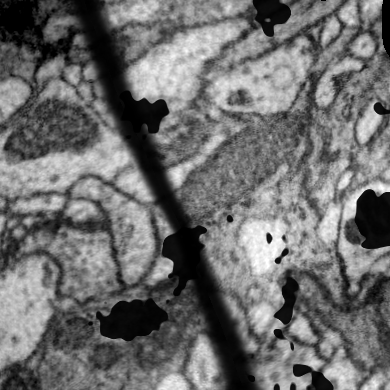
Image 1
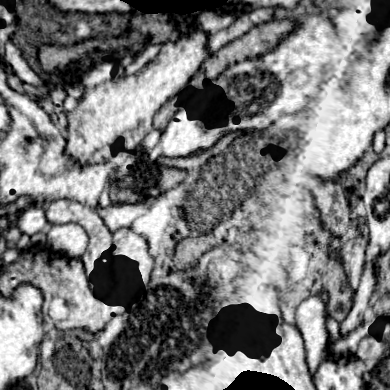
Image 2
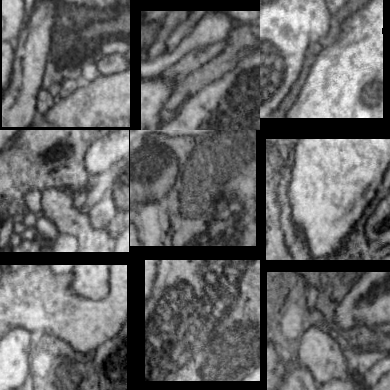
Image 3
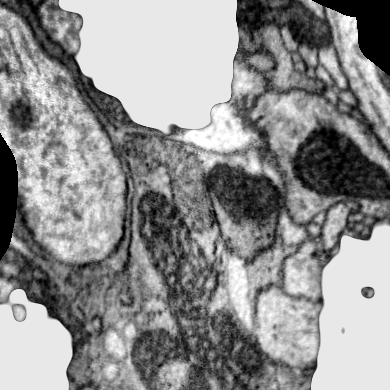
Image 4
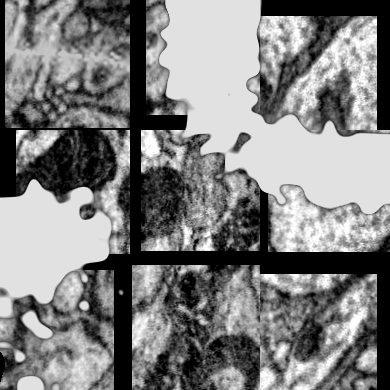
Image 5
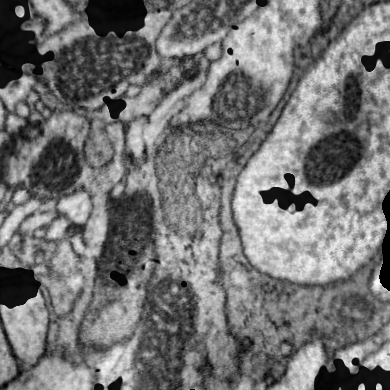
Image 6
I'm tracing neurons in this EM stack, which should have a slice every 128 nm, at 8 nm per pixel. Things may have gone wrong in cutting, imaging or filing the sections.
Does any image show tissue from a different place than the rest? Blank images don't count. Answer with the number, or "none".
none

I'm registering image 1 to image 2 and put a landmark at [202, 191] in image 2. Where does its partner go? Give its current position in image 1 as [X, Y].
[190, 191]

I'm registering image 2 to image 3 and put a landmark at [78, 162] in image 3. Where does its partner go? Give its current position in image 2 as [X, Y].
[80, 183]

